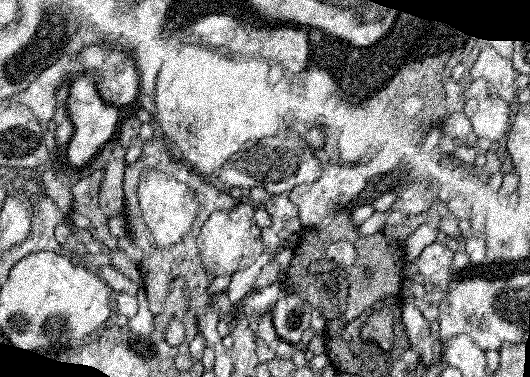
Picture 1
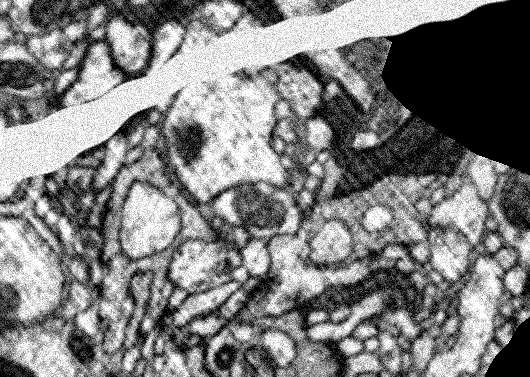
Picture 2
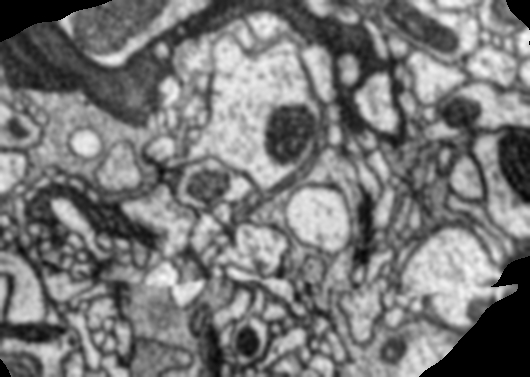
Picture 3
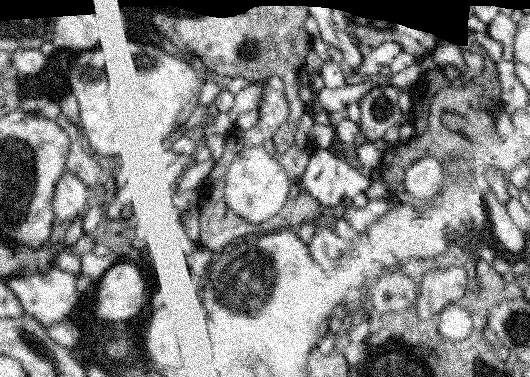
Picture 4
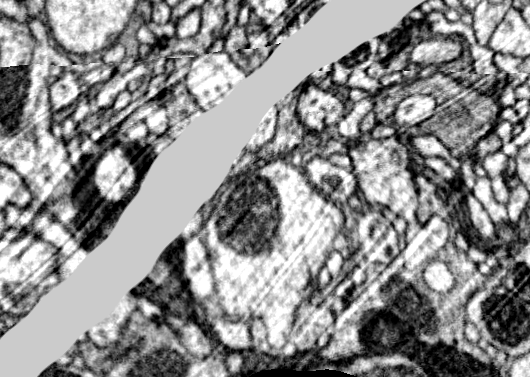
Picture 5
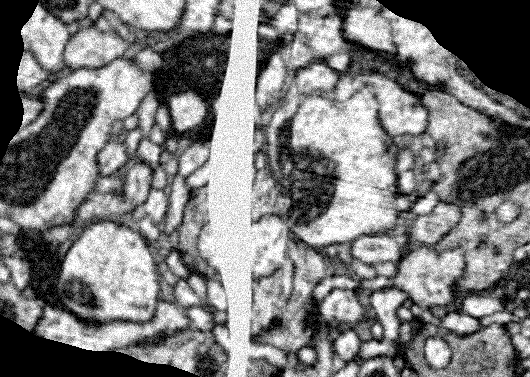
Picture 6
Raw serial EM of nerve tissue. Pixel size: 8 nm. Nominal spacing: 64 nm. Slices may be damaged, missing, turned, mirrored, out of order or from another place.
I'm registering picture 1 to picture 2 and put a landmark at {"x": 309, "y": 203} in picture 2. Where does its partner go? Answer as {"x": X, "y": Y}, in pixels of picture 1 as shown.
{"x": 317, "y": 142}

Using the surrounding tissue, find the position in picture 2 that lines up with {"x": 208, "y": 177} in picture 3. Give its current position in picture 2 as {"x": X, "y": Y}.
{"x": 263, "y": 204}

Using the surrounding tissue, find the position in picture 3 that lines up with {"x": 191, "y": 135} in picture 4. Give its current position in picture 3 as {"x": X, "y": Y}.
{"x": 400, "y": 246}

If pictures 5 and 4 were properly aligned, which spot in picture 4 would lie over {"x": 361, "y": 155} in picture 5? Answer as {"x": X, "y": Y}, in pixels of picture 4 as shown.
{"x": 379, "y": 228}

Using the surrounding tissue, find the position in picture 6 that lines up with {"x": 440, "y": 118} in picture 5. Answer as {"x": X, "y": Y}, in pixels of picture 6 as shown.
{"x": 464, "y": 352}

